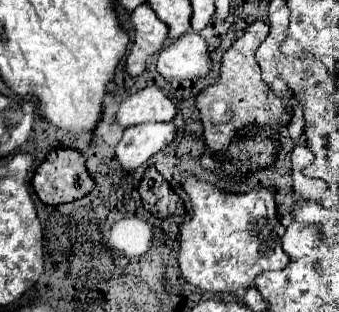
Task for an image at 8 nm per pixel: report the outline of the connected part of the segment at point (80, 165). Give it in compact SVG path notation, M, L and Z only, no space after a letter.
M76 150L50 152L32 178L32 188L44 204L74 202L88 196L94 186L86 158Z

